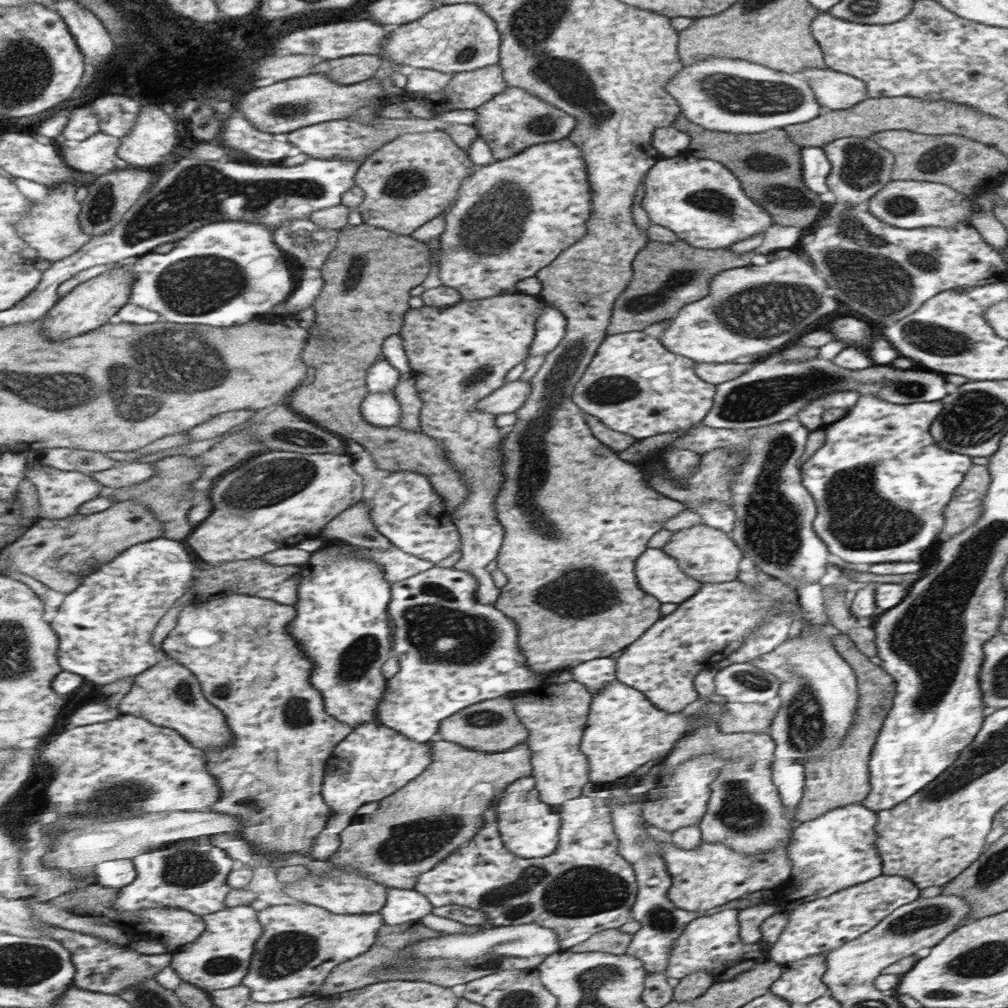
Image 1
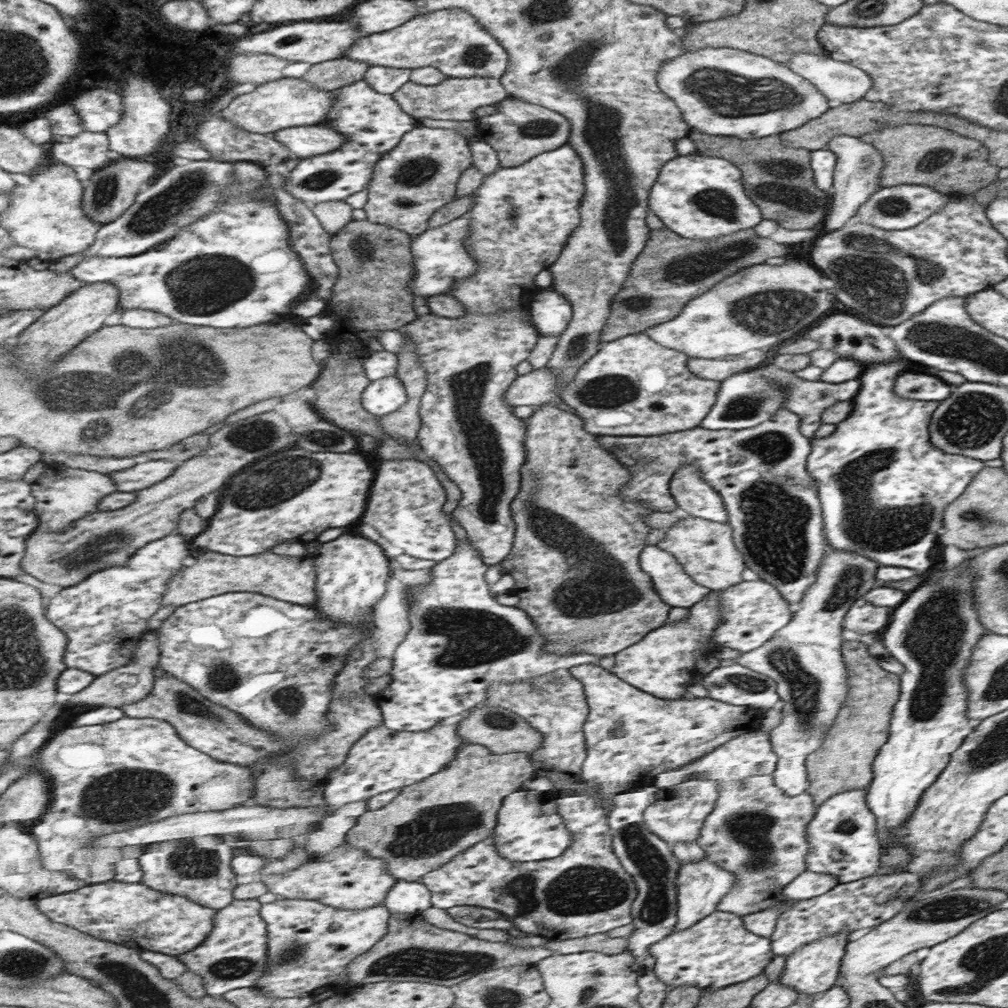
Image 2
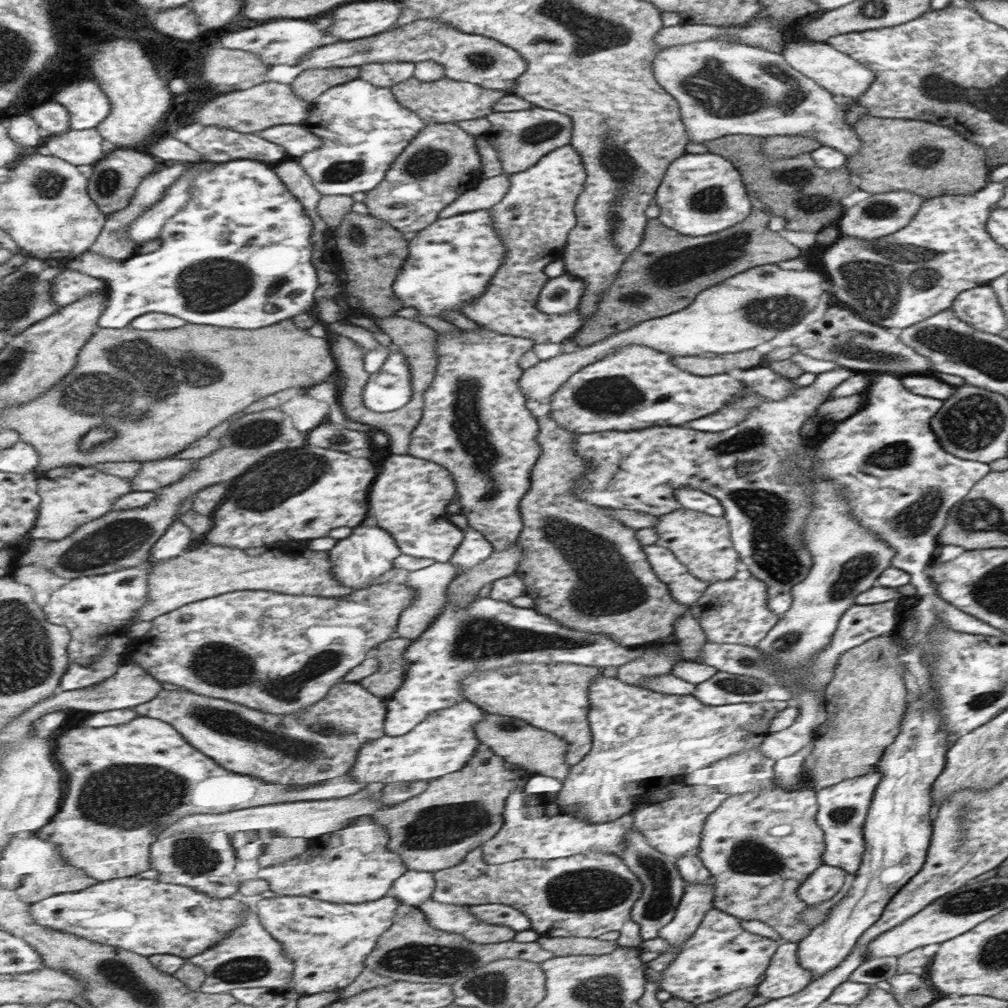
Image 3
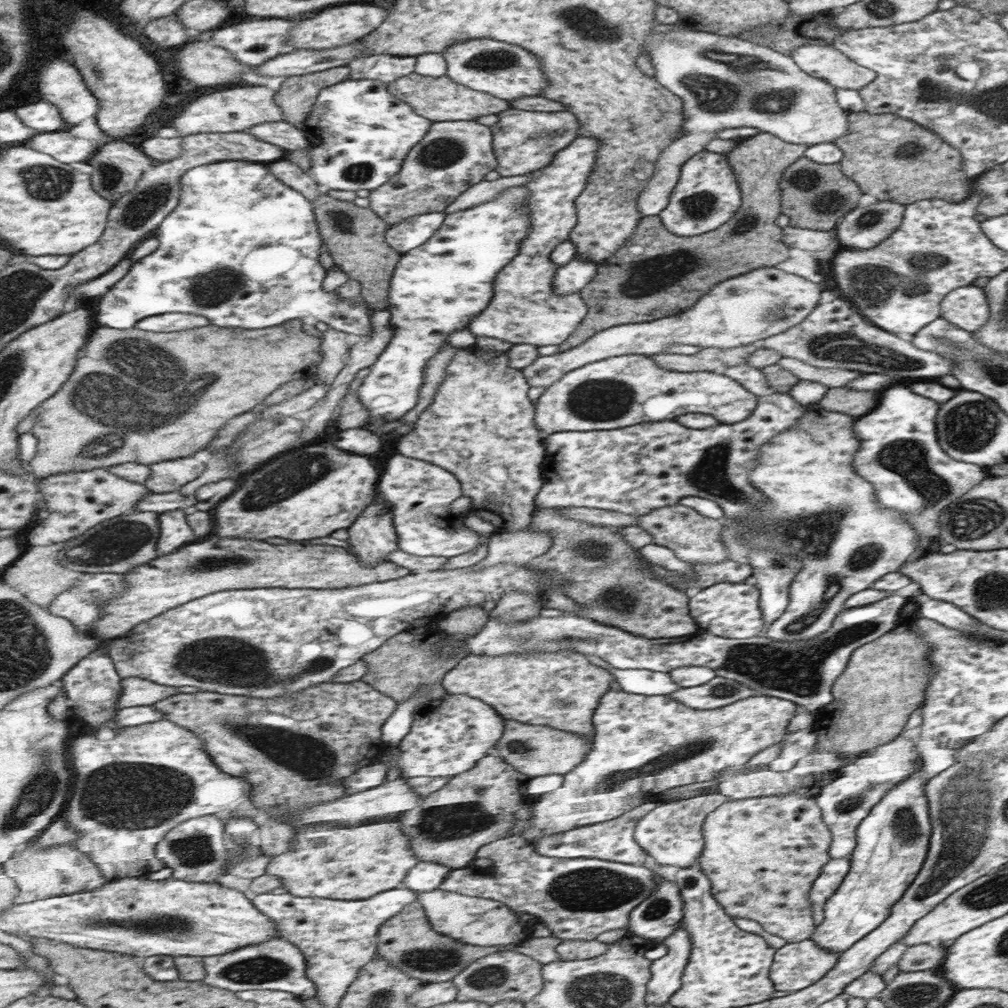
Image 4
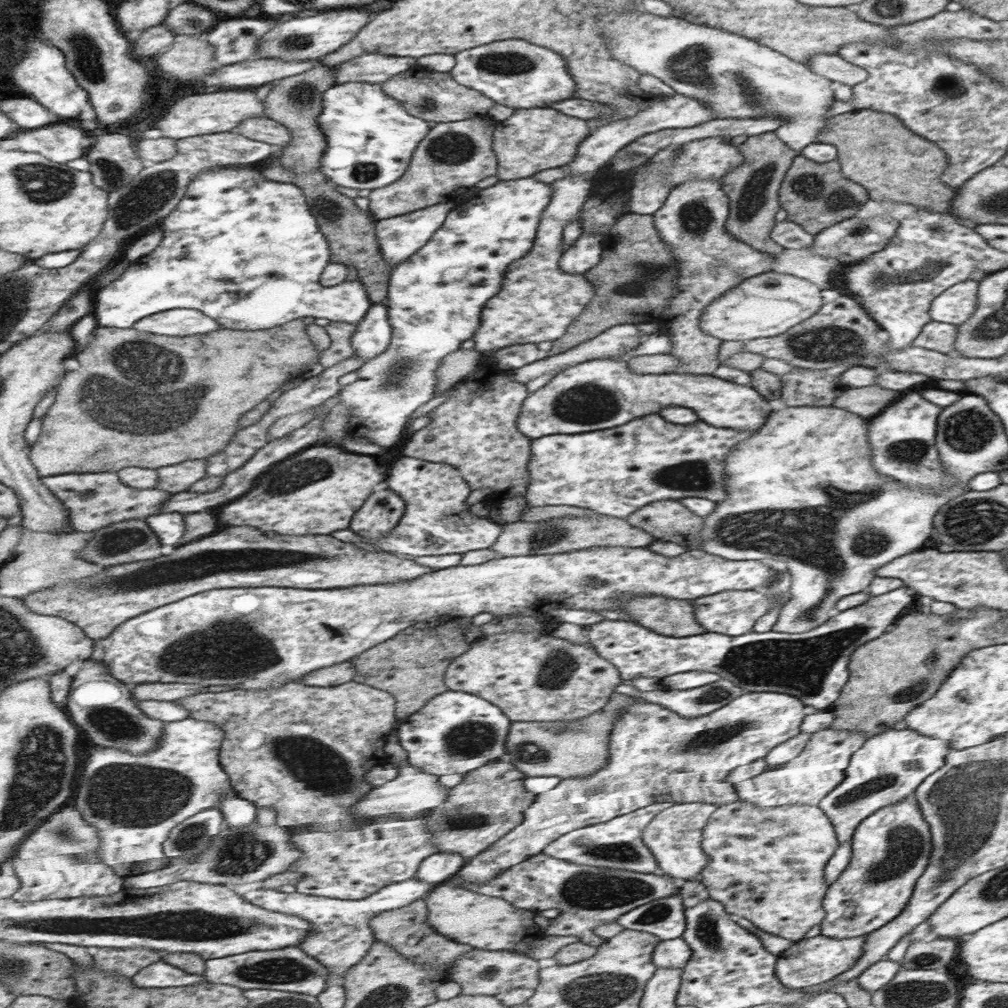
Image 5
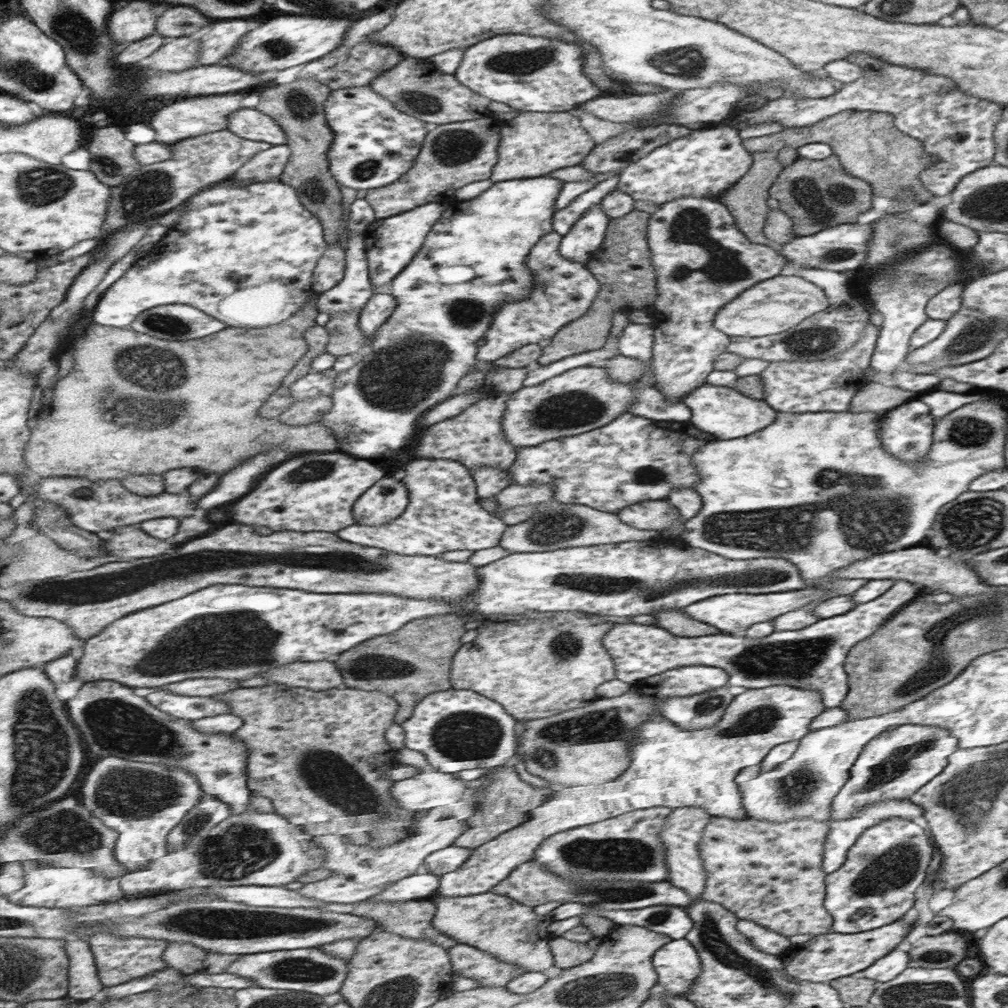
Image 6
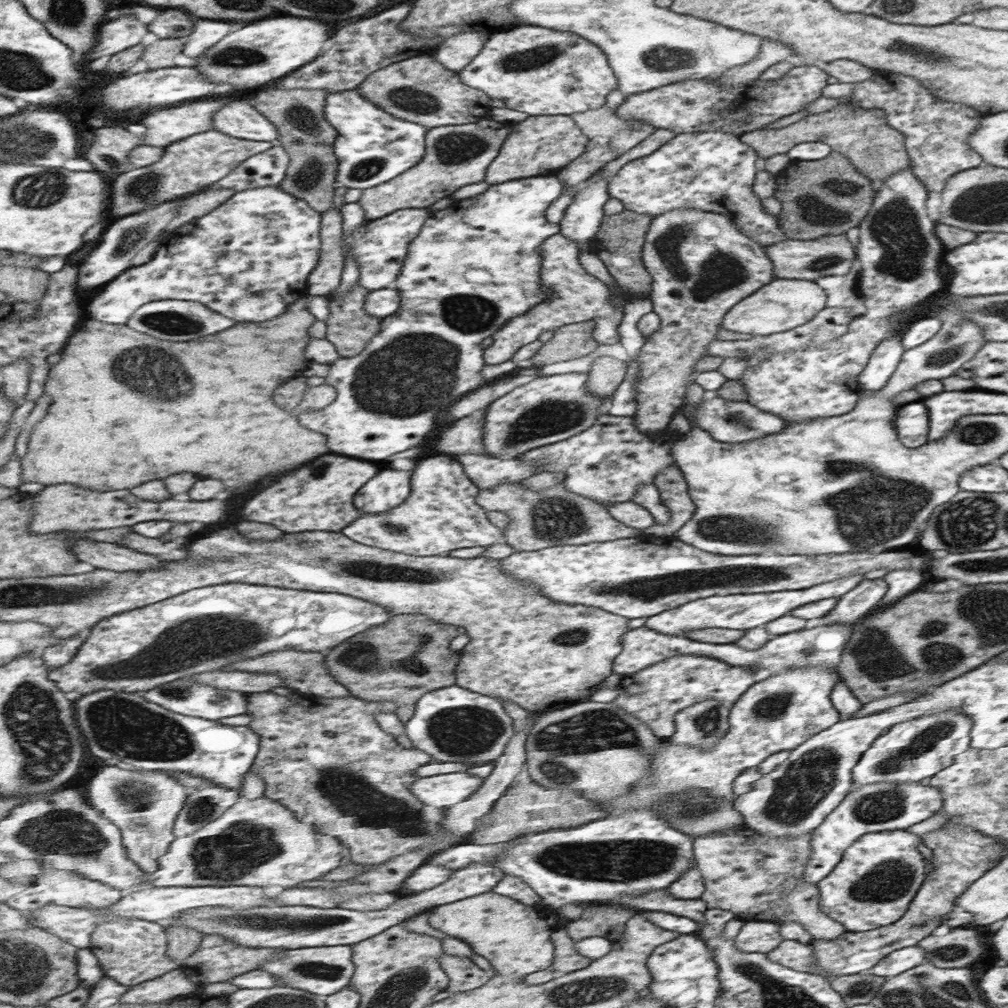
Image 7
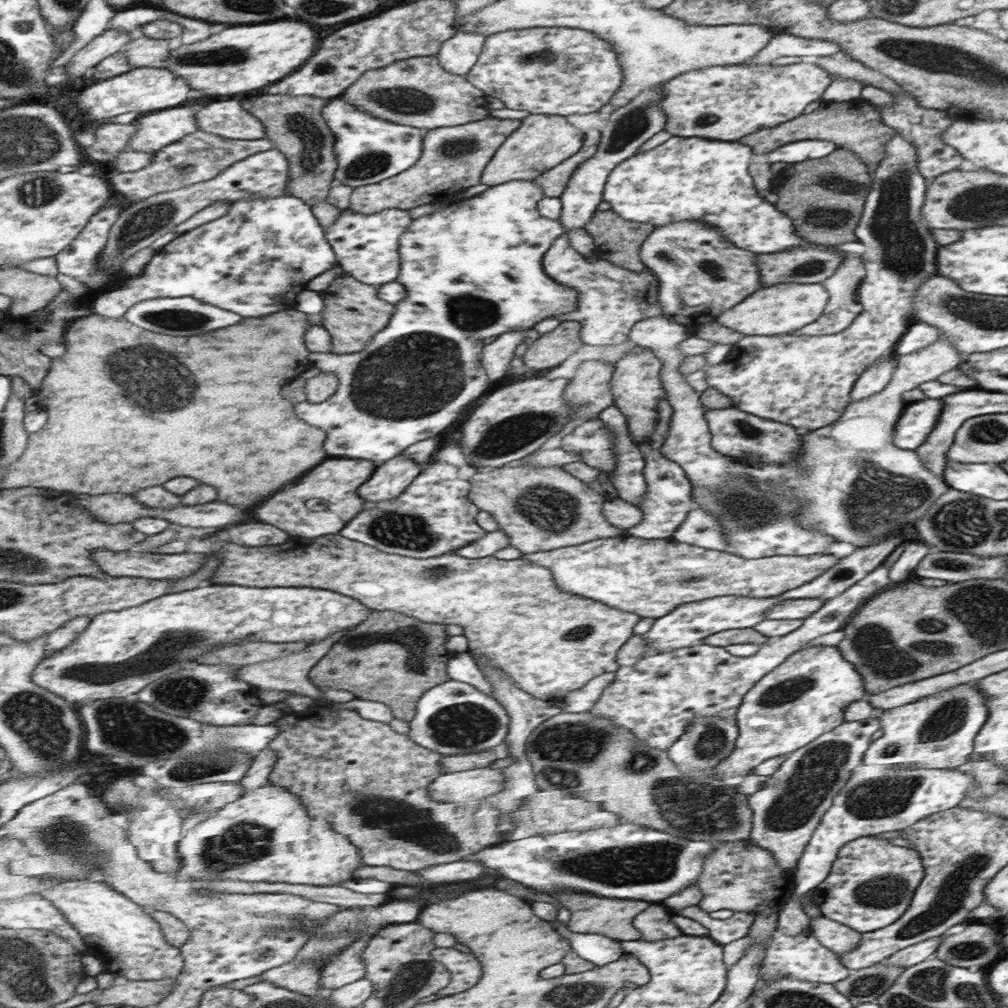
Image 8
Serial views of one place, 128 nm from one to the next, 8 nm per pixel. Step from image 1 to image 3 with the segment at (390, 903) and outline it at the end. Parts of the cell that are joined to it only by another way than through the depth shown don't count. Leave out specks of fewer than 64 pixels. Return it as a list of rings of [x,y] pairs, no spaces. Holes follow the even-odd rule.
[[[407,872],[393,886],[388,896],[400,900],[401,905],[420,907],[434,893],[436,882],[430,872]]]

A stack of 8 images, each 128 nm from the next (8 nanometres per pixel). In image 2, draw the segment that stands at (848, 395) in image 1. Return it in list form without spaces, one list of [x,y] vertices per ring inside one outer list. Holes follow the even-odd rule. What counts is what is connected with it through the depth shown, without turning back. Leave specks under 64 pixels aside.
[[[766,365],[762,368],[763,374],[766,374],[771,382],[779,384],[785,390],[786,400],[785,409],[793,411],[794,414],[800,416],[801,431],[813,438],[814,433],[823,424],[821,421],[822,414],[834,404],[840,402],[852,401],[860,390],[860,382],[858,380],[850,380],[841,384],[828,384],[820,381],[802,381],[796,374],[789,370],[777,367],[776,365]]]

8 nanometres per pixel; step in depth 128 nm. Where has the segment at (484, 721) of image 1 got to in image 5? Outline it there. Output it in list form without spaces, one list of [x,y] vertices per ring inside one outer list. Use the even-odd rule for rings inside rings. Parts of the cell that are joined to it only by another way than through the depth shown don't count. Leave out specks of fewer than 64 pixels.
[[[613,694],[604,709],[574,722],[513,721],[507,742],[508,762],[513,763],[525,776],[558,776],[561,780],[590,776],[609,764],[609,744],[615,724],[622,718],[622,709],[640,699],[644,699],[642,694]]]

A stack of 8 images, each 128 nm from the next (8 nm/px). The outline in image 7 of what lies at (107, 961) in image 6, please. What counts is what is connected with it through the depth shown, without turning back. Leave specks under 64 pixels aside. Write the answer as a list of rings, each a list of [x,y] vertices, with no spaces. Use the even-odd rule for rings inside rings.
[[[116,918],[96,928],[91,949],[100,958],[106,975],[132,987],[182,968],[182,964],[169,954],[169,938],[167,927],[161,922]]]

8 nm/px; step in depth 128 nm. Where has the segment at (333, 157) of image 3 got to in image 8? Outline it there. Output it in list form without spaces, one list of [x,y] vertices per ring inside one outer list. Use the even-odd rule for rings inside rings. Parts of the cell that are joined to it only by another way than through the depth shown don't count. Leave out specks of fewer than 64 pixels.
[[[344,97],[329,101],[325,117],[337,135],[336,151],[338,162],[341,163],[337,179],[353,189],[396,176],[414,166],[422,156],[422,138],[426,136],[428,129],[404,126],[374,117],[358,109],[353,103],[346,102]]]

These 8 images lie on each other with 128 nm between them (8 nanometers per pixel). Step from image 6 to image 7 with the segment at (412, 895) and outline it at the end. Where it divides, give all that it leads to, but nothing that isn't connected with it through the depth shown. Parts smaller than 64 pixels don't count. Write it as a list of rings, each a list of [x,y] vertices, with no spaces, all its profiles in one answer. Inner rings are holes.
[[[427,861],[413,872],[413,875],[402,885],[395,894],[419,894],[442,885],[449,880],[454,871],[449,868],[431,866]]]

